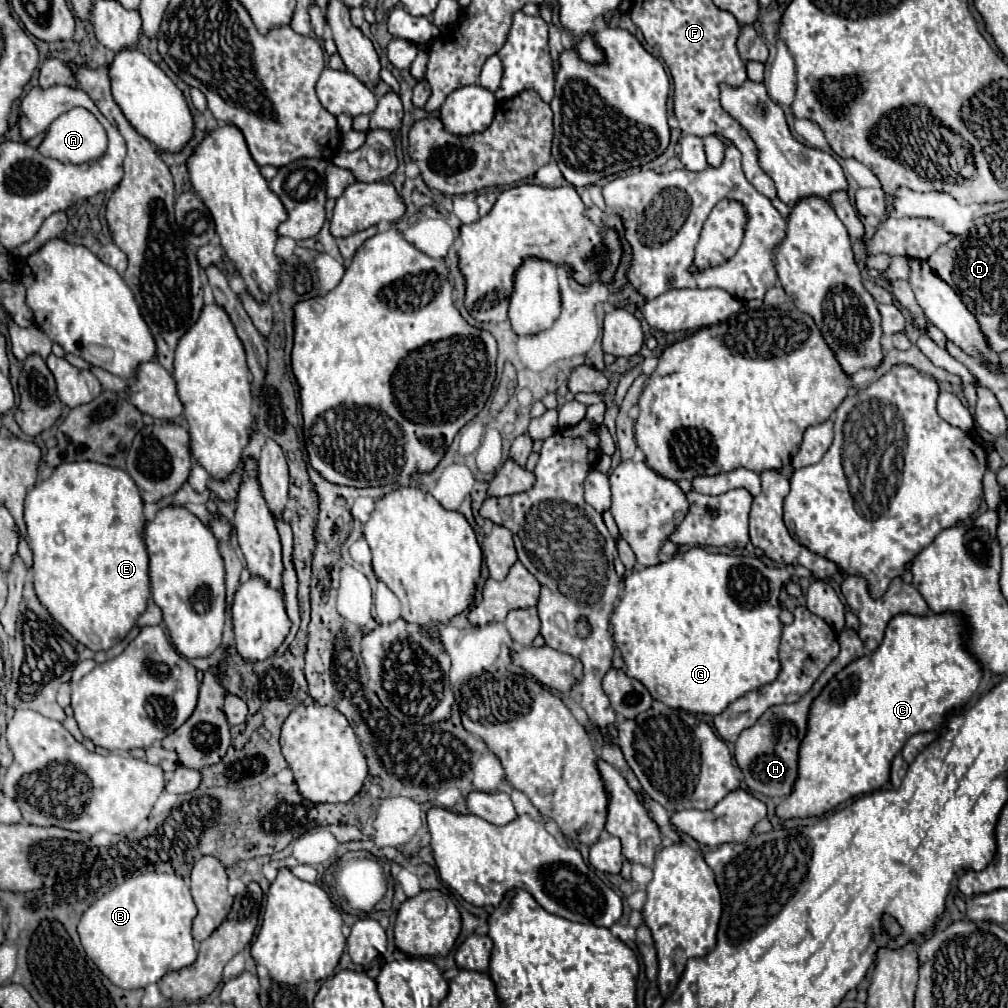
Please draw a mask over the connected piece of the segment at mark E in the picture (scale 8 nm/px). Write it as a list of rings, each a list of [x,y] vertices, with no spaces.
[[[92,461],[64,462],[60,464],[50,478],[46,478],[44,482],[36,484],[28,496],[26,496],[26,506],[24,506],[24,520],[28,526],[28,538],[30,538],[30,548],[34,554],[34,590],[40,598],[40,602],[46,606],[46,610],[52,614],[52,618],[56,622],[60,622],[78,642],[82,642],[84,646],[88,646],[90,650],[98,652],[98,650],[108,650],[114,644],[118,644],[136,624],[136,620],[140,618],[140,614],[146,612],[148,606],[148,598],[150,598],[150,572],[149,558],[146,556],[146,542],[142,540],[142,528],[146,524],[144,518],[144,502],[140,498],[138,486],[134,484],[134,480],[130,480],[128,472],[120,470],[120,468],[110,468],[106,464],[98,464]]]

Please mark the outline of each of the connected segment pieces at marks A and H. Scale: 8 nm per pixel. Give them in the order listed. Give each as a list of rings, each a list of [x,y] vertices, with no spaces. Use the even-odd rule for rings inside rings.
[[[72,108],[70,112],[58,116],[50,126],[44,142],[38,146],[40,154],[48,158],[56,158],[60,162],[72,162],[72,164],[82,164],[94,158],[100,158],[102,152],[106,152],[106,132],[102,124],[84,108]]]
[[[844,628],[838,634],[840,640],[840,654],[832,660],[832,664],[822,672],[822,676],[816,680],[810,692],[806,692],[798,702],[794,704],[782,704],[782,706],[772,706],[752,728],[744,730],[734,744],[734,758],[738,762],[738,768],[744,774],[744,782],[752,792],[770,796],[770,798],[786,798],[794,790],[796,778],[798,778],[798,748],[806,736],[808,728],[808,712],[810,704],[814,698],[822,692],[822,688],[852,660],[860,658],[864,654],[864,644],[858,638],[854,630]]]

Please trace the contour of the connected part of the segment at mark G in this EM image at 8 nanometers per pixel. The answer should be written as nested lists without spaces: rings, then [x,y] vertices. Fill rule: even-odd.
[[[698,546],[686,550],[684,554],[674,556],[668,562],[662,562],[662,564],[656,564],[656,566],[648,566],[648,568],[644,568],[640,572],[632,572],[624,580],[624,584],[626,584],[626,596],[620,600],[620,604],[614,610],[612,620],[610,620],[614,642],[620,648],[622,658],[624,658],[624,664],[626,664],[626,674],[630,678],[640,680],[650,690],[650,694],[654,696],[654,700],[660,700],[660,702],[664,702],[670,708],[682,708],[682,710],[692,712],[692,714],[712,714],[712,716],[724,712],[728,704],[732,704],[734,700],[738,700],[746,692],[756,690],[756,688],[760,688],[764,684],[774,682],[776,676],[778,676],[778,672],[780,672],[778,646],[780,646],[780,634],[782,634],[782,622],[778,618],[780,612],[782,612],[782,608],[780,608],[780,602],[778,602],[778,594],[780,594],[782,586],[786,584],[786,580],[792,574],[794,574],[794,568],[792,566],[788,566],[788,568],[770,568],[770,566],[766,566],[756,556],[712,554],[712,552],[706,552],[704,548],[698,548]]]

